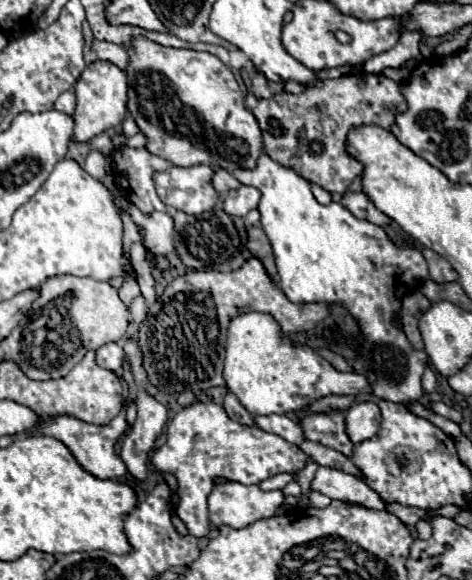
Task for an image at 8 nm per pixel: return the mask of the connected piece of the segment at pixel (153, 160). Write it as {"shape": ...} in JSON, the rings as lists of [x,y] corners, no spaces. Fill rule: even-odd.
{"shape":[[[128,147],[116,149],[112,153],[112,159],[116,163],[116,181],[118,181],[118,187],[122,187],[122,193],[126,195],[126,199],[130,203],[134,203],[146,215],[154,213],[154,207],[166,207],[156,197],[156,193],[154,193],[154,181],[152,181],[152,173],[154,171],[166,171],[170,167],[170,163],[166,163],[166,159],[150,155],[146,149],[128,149]]]}

